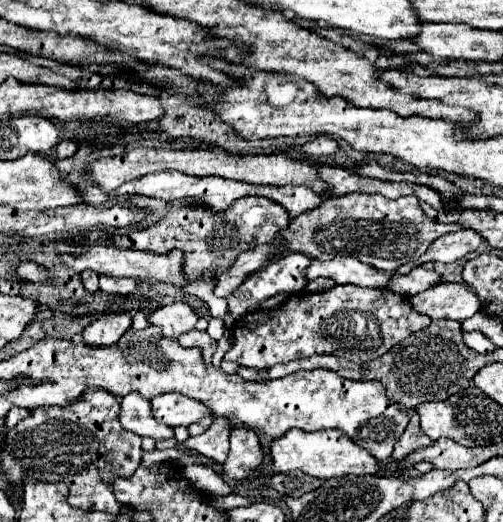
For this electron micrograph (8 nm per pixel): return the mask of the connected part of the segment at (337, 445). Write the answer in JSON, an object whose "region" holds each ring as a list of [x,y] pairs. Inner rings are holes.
{"region":[[[290,430],[282,438],[272,442],[272,458],[274,458],[274,472],[288,472],[288,470],[302,470],[310,476],[330,480],[346,474],[378,474],[382,464],[362,446],[350,442],[346,434],[338,430],[318,430],[318,432],[304,432],[304,430]]]}

